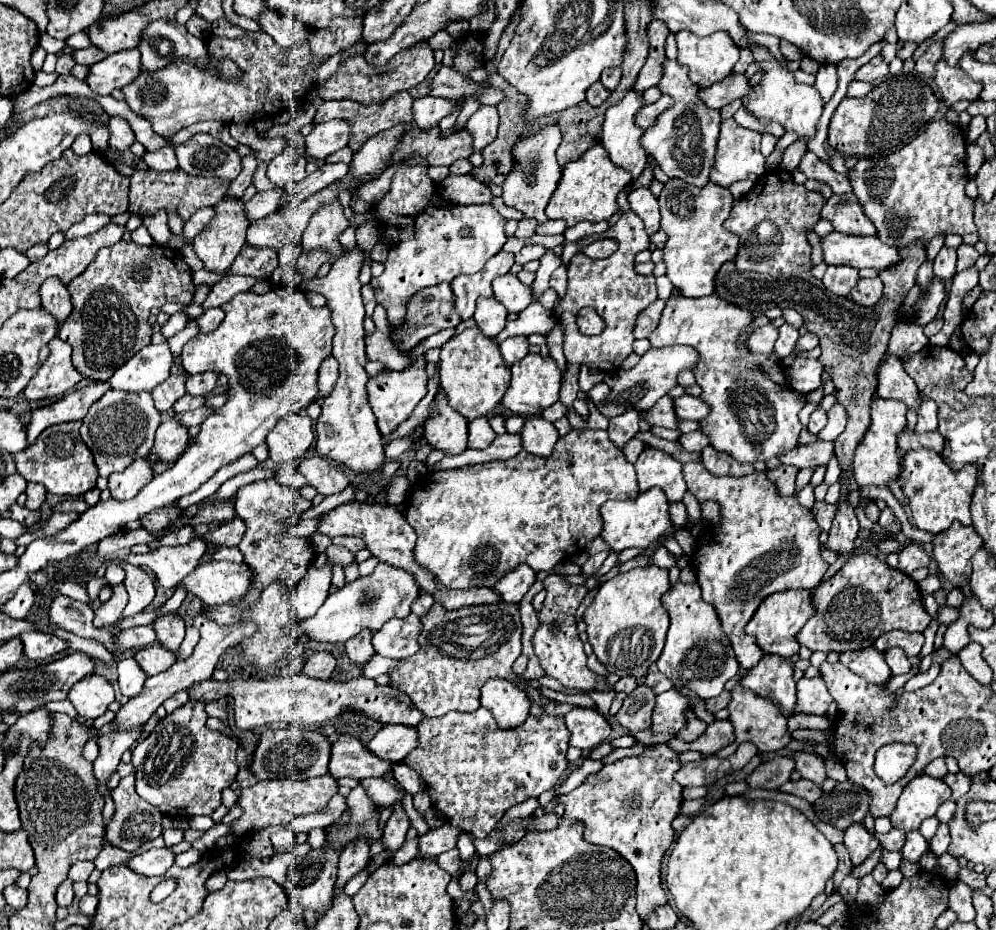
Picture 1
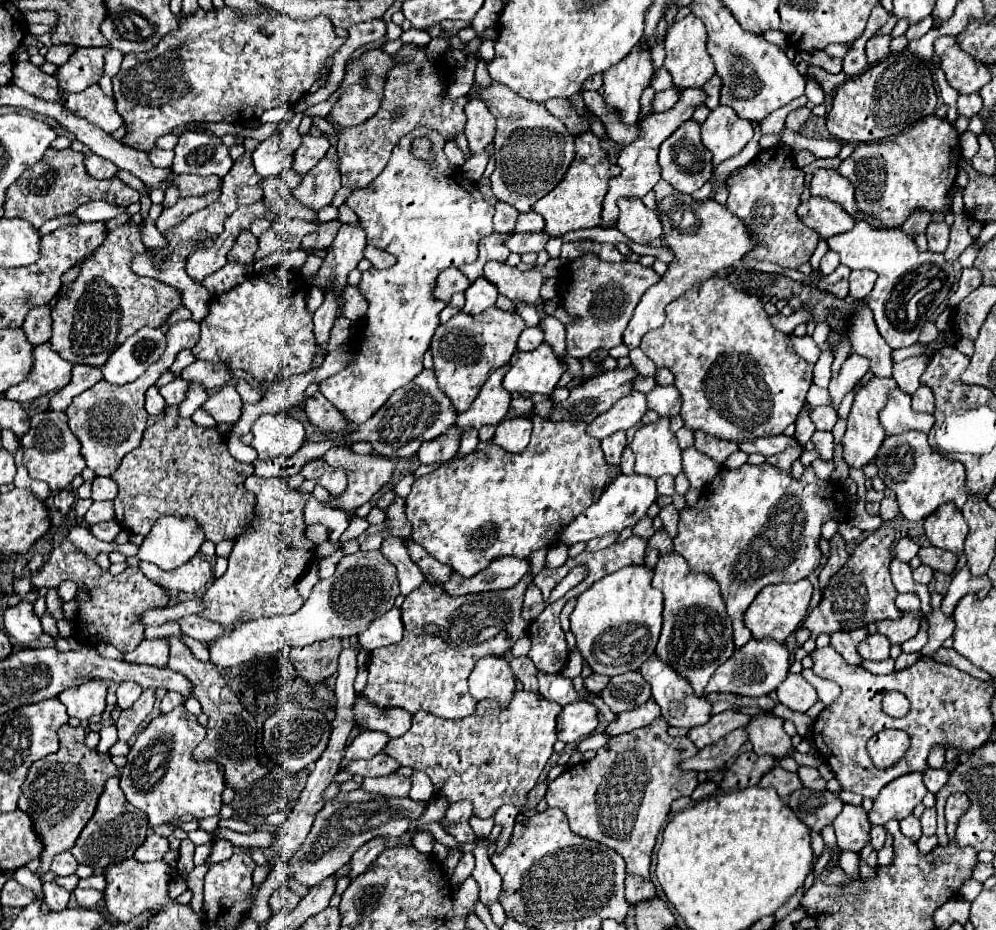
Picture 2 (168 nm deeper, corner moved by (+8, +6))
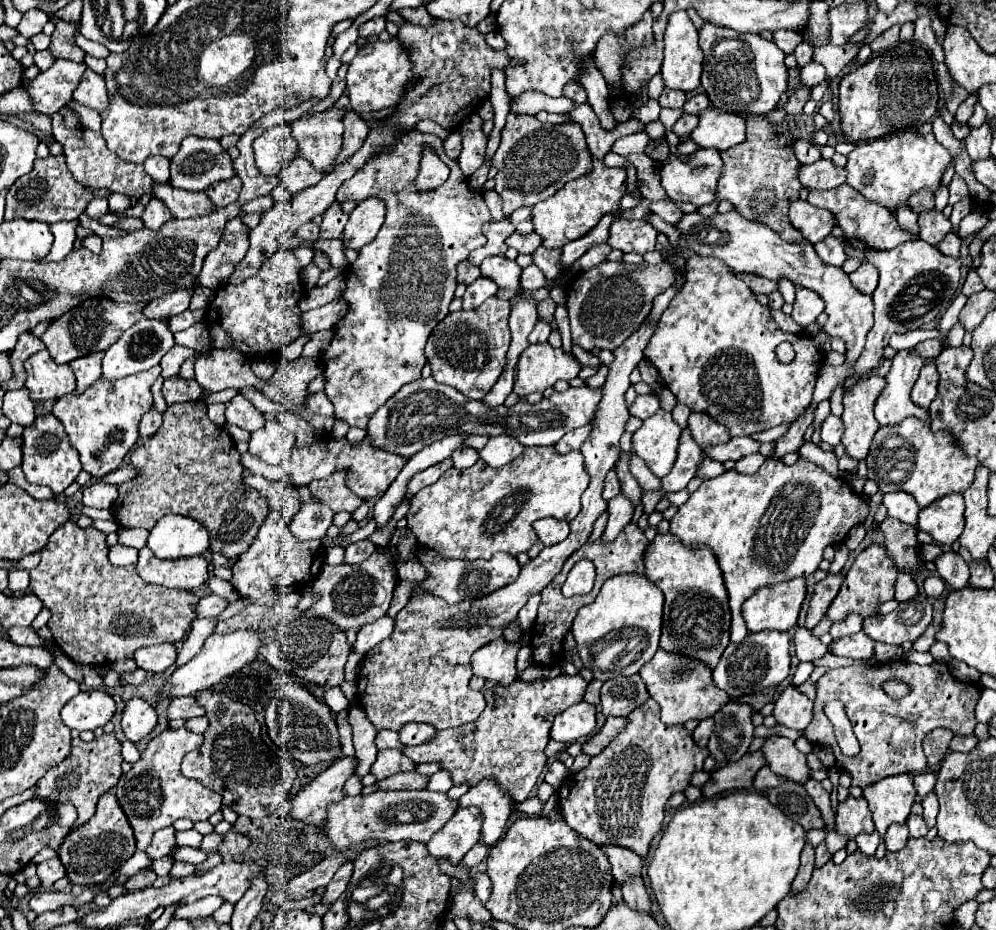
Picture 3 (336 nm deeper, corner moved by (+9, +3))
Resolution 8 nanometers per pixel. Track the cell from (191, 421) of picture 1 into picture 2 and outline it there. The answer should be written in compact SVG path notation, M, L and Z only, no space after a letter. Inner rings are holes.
M234 384L222 386L222 390L216 390L202 406L204 412L208 412L216 422L236 422L240 418L242 400L236 392Z

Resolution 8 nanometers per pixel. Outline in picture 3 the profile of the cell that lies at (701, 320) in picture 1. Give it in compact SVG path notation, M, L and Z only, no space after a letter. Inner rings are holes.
M701 255L687 259L687 281L663 311L659 325L645 347L645 359L657 367L659 377L677 401L685 403L691 411L711 415L723 423L733 437L737 437L737 431L743 437L797 419L813 399L817 373L823 361L813 337L803 333L783 333L773 321L769 307L759 305L753 291L749 291L749 287L745 287L725 263ZM783 341L789 341L795 347L795 359L787 365L779 363L775 355L775 347Z

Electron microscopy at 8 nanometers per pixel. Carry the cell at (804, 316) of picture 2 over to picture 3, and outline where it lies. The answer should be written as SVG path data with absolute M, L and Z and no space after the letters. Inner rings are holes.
M797 287L797 295L795 295L795 303L793 303L791 317L801 327L807 327L809 323L813 323L819 317L821 311L823 311L823 299L815 291Z

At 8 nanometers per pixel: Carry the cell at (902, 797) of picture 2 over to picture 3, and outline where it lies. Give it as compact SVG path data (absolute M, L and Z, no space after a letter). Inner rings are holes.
M911 775L885 777L863 789L863 797L869 801L869 807L873 811L875 829L881 835L881 843L875 852L877 859L883 858L887 852L883 843L883 835L887 827L893 823L907 821L915 795L917 793L915 793Z

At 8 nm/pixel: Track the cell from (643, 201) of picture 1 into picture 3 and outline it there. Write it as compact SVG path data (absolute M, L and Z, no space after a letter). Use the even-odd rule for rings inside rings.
M615 219L611 225L611 239L607 243L613 249L623 253L639 253L645 255L647 251L655 251L657 245L657 231L649 221L629 221L629 219Z

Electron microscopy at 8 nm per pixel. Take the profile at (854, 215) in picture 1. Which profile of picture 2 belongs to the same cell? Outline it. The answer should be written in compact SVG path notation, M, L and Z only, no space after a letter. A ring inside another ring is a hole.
M812 196L808 204L802 202L798 206L798 216L806 226L814 228L822 238L848 232L856 224L856 220L840 204L822 196Z

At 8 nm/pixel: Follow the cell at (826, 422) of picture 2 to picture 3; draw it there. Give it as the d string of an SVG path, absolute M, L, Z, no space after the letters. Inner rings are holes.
M829 415L825 421L823 421L823 427L821 427L821 441L829 443L829 445L837 445L841 441L841 435L843 435L843 423L839 417L835 415Z

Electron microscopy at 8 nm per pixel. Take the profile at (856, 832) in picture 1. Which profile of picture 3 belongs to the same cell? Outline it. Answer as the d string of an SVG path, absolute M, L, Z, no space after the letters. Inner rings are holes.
M847 797L843 803L837 805L837 831L841 835L847 835L849 839L855 839L855 835L859 833L871 833L873 827L873 819L871 819L871 811L869 811L869 803L865 801L865 797Z

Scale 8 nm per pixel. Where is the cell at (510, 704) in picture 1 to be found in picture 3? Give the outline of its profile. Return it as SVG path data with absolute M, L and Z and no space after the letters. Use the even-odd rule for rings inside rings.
M505 637L489 641L473 653L473 673L483 679L493 679L499 685L509 685L517 677L515 657L519 649L521 641L505 641Z

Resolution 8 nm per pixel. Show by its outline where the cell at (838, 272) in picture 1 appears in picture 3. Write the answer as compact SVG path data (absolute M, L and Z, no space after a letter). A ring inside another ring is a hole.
M827 235L821 243L817 243L817 245L815 245L815 251L817 251L817 255L819 255L825 263L835 265L835 267L841 267L843 261L847 259L843 241L837 239L837 237L833 237L833 235Z

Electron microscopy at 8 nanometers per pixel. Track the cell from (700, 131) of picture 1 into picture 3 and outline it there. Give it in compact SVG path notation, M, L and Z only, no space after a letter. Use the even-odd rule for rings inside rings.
M699 149L687 163L677 161L675 155L669 157L669 163L661 165L661 185L667 195L677 203L693 203L697 209L709 205L717 199L717 181L721 177L723 159L715 149Z

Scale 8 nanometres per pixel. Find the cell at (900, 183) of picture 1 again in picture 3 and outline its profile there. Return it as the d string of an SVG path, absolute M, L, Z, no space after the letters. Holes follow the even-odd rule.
M905 131L863 143L855 147L847 159L847 185L857 189L865 199L871 199L871 203L895 209L899 203L907 203L913 191L923 187L937 191L951 155L935 141L933 133L917 135L915 131Z

